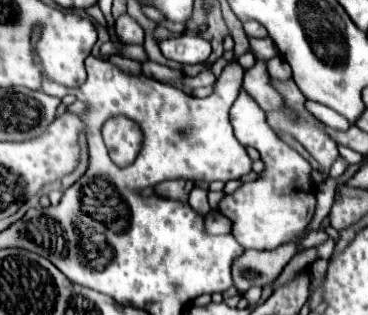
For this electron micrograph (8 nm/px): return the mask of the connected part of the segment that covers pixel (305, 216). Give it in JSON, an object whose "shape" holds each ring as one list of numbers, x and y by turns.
{"shape":[[230,114,230,122,234,126,234,136,244,146,254,146,264,162,264,170,254,182,242,184,234,194,224,196,218,204,218,212,232,222,232,236,240,246,256,250,274,250,284,242,300,242,300,250,306,250,326,242,328,234,324,230,306,232,316,210,316,194,310,178,312,166,274,134,266,122,266,114]]}

